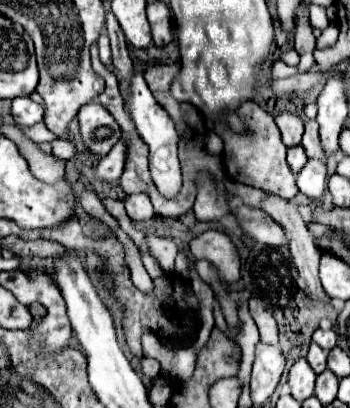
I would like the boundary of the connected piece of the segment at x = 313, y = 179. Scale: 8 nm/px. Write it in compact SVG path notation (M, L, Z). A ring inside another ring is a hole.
M308 160L298 174L298 188L312 200L320 200L326 190L326 164L320 160Z

